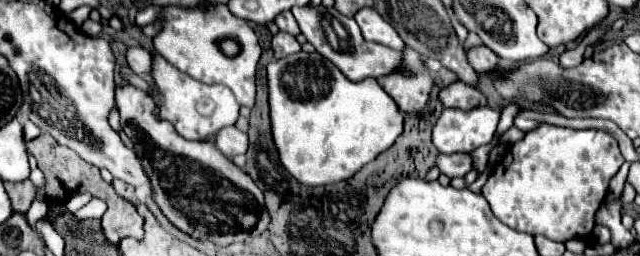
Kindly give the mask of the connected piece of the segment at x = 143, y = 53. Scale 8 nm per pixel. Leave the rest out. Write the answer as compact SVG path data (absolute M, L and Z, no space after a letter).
M130 47L126 53L126 59L132 71L149 84L153 84L153 78L151 78L152 59L151 54L146 49Z

